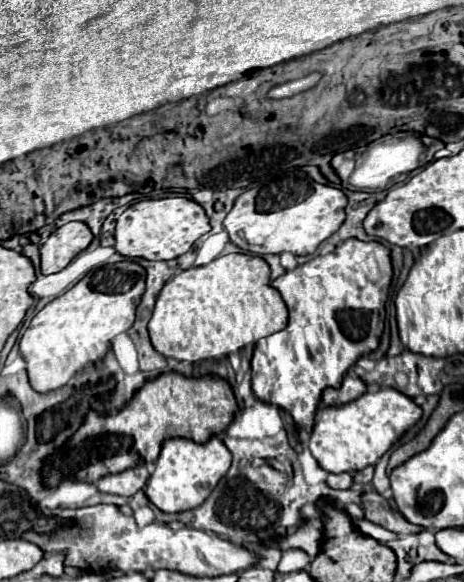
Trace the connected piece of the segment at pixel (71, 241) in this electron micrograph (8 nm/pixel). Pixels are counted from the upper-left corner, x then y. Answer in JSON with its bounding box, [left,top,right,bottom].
[41,222,93,272]

